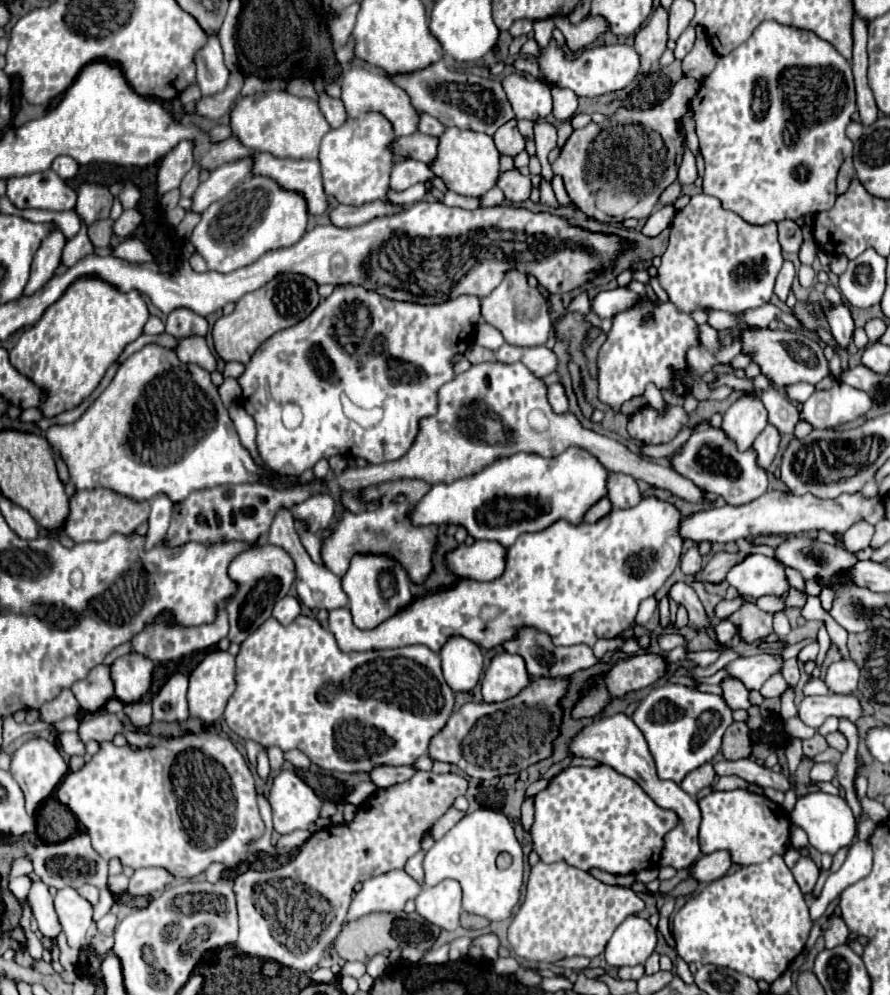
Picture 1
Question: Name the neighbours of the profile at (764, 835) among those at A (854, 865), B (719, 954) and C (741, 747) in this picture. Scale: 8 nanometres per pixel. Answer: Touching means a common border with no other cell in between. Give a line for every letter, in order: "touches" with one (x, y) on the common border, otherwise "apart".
A: apart
B: touches (762, 862)
C: apart

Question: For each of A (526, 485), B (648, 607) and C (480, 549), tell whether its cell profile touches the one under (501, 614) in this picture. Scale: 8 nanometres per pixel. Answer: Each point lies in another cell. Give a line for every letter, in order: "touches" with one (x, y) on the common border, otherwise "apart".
A: touches (545, 528)
B: touches (638, 607)
C: touches (488, 580)

